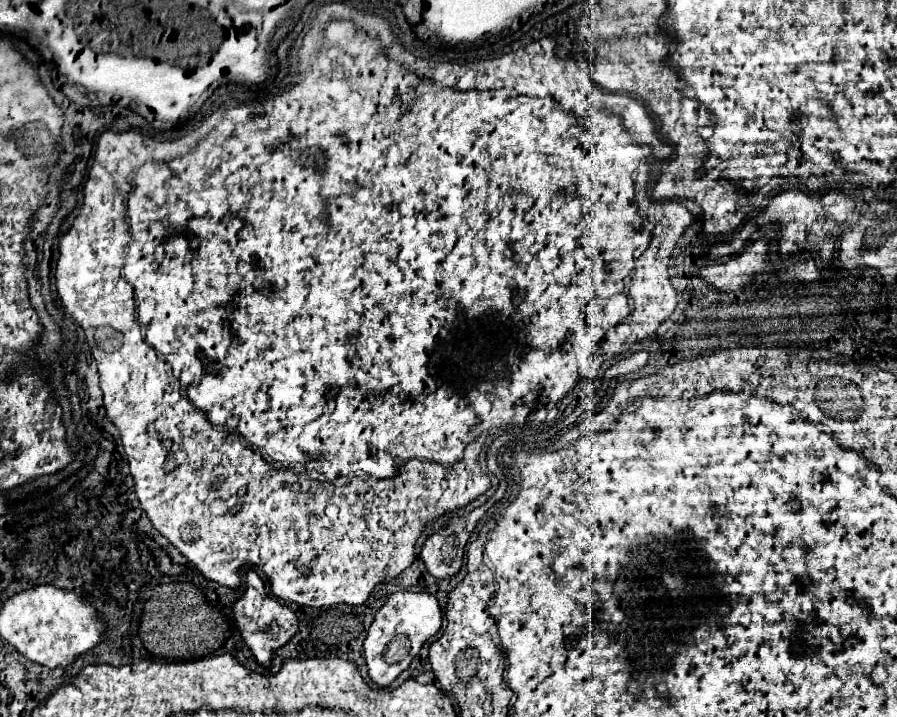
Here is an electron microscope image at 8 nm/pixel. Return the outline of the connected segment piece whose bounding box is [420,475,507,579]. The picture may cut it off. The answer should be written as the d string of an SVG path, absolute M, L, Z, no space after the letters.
M496 476L499 479L498 488L488 499L486 505L474 509L468 517L464 517L464 515L452 517L450 525L444 531L434 533L432 537L426 539L420 557L426 563L430 575L434 575L436 579L450 579L450 577L460 573L460 569L464 565L464 561L462 561L464 559L464 547L466 547L474 527L484 517L486 509L501 500L506 491L507 487L500 485L500 477Z

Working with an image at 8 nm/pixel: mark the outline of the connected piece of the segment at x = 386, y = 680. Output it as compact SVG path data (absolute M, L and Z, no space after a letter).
M400 591L390 595L384 607L376 613L374 623L370 625L368 637L364 641L370 679L378 687L392 685L394 679L410 667L416 653L432 635L438 633L440 627L442 627L442 613L436 597L428 593L412 593L412 591Z

